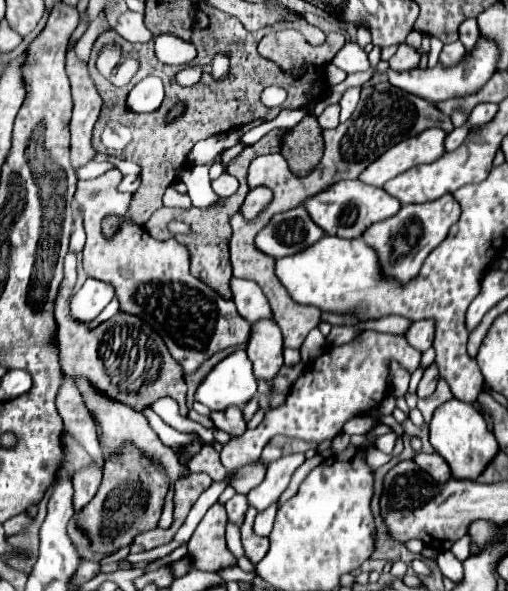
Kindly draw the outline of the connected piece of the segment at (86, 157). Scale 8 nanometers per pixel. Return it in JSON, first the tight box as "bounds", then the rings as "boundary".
{"bounds":[67,49,101,167],"boundary":[[[73,49],[67,53],[67,75],[73,95],[71,163],[73,167],[79,167],[91,161],[95,153],[91,147],[91,129],[101,111],[101,97],[87,73],[87,65],[75,57]]]}

